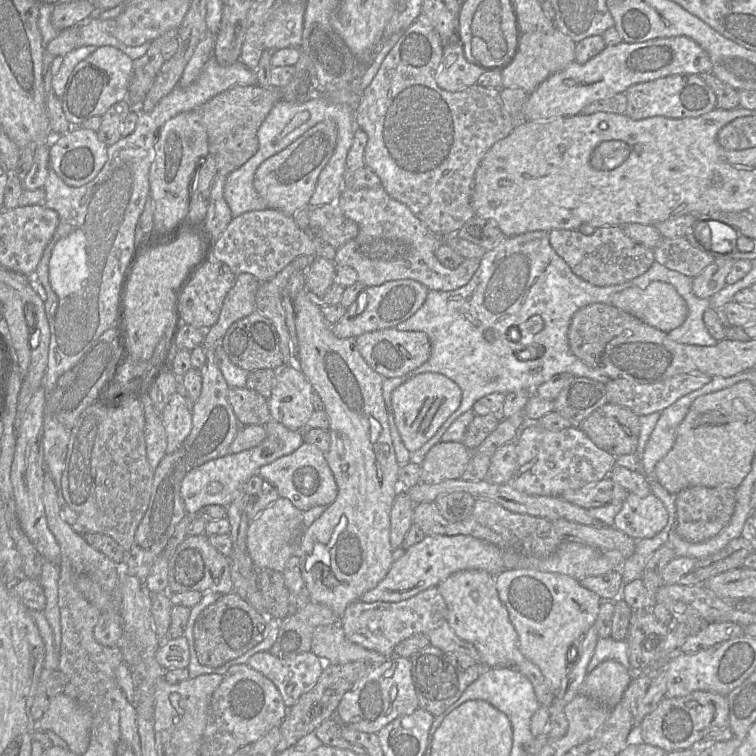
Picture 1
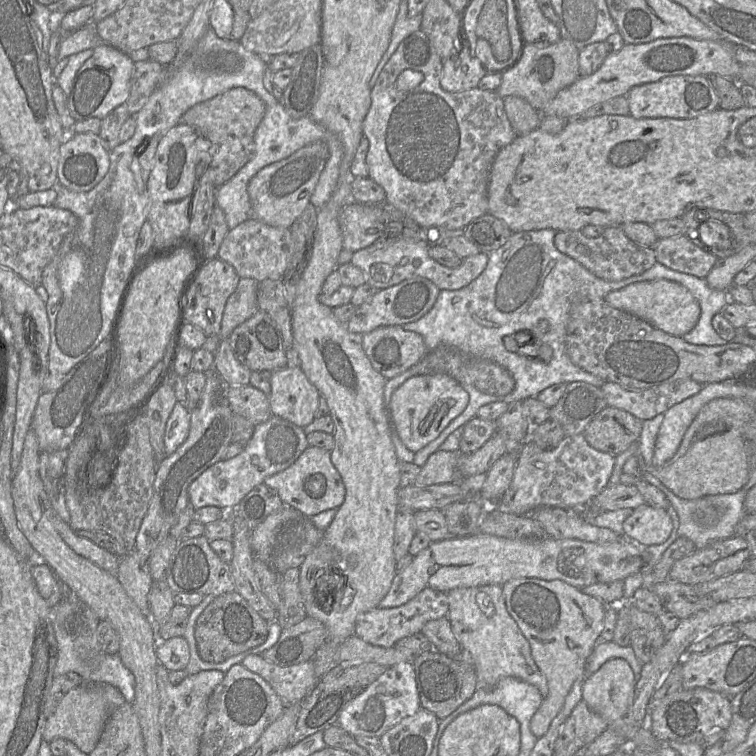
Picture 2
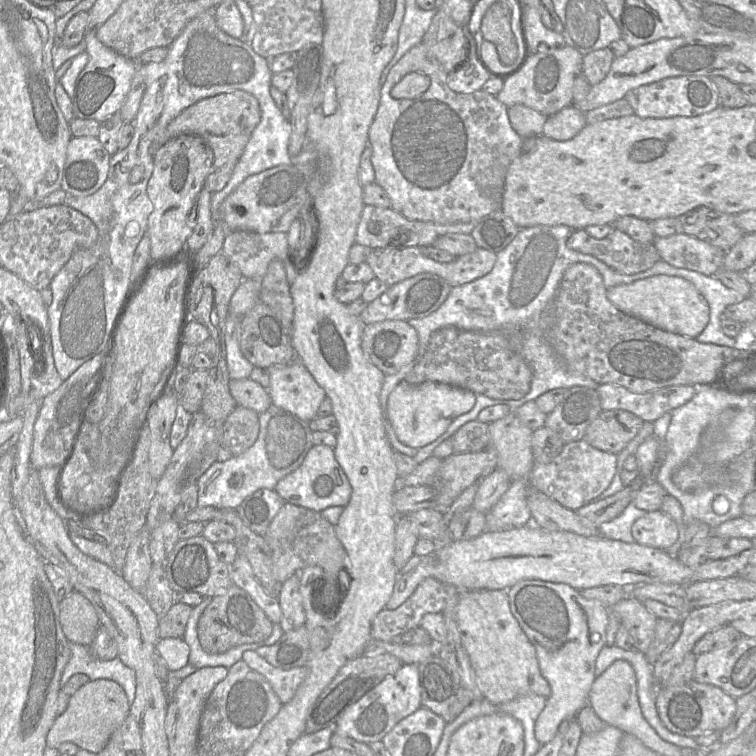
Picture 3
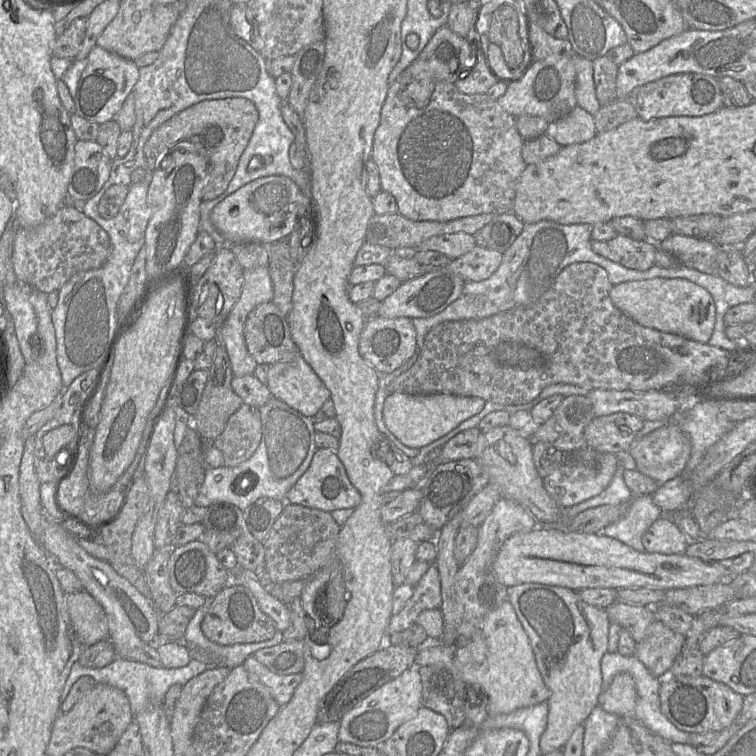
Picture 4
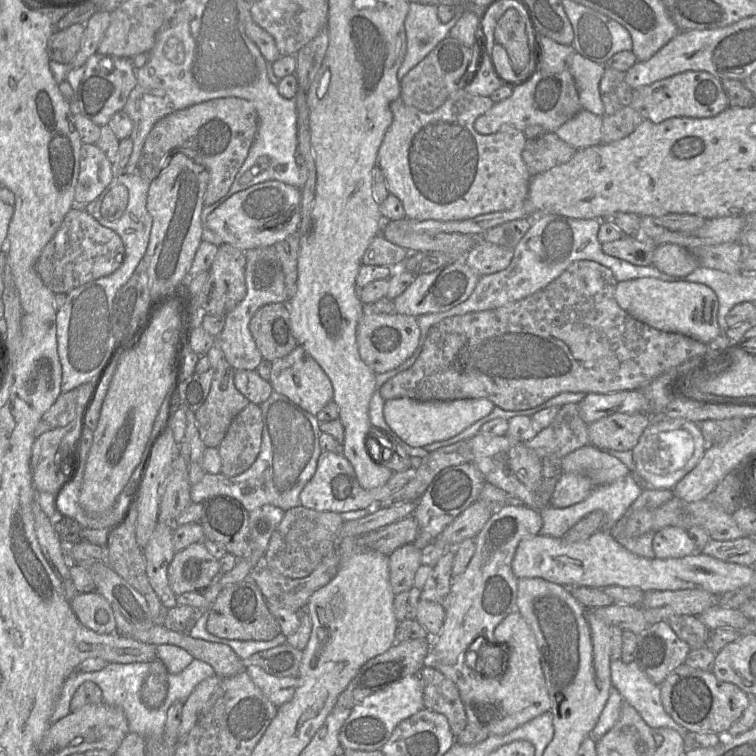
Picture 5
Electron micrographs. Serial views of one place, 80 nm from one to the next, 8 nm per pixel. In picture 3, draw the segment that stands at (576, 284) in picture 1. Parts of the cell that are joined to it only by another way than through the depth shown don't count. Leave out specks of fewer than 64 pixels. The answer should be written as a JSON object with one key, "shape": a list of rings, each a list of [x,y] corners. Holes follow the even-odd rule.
{"shape":[[[538,225],[521,228],[513,240],[496,253],[496,260],[490,272],[469,283],[452,287],[447,298],[434,312],[424,318],[407,321],[418,334],[417,359],[401,367],[397,373],[386,375],[379,395],[385,433],[393,450],[407,455],[413,458],[417,464],[421,464],[432,456],[437,446],[450,438],[461,426],[477,419],[480,411],[487,406],[506,404],[511,410],[515,410],[525,402],[535,400],[541,394],[555,388],[568,389],[573,386],[586,386],[596,389],[600,385],[589,377],[581,374],[571,374],[564,366],[559,355],[546,341],[547,312],[550,310],[550,304],[555,297],[565,270],[575,263],[586,263],[594,266],[601,274],[607,289],[657,275],[681,277],[691,282],[707,300],[710,308],[709,322],[702,333],[696,337],[696,340],[701,343],[720,346],[736,346],[735,339],[723,333],[721,320],[725,309],[729,305],[746,299],[744,295],[726,287],[714,275],[706,276],[696,271],[676,268],[663,260],[656,262],[651,268],[643,272],[622,274],[591,255],[570,249],[566,242],[573,231],[574,229],[565,225]],[[445,326],[456,326],[469,331],[502,332],[507,334],[511,343],[513,343],[518,353],[531,369],[530,389],[524,397],[517,400],[495,399],[482,394],[475,394],[476,401],[471,410],[456,417],[437,439],[417,450],[404,445],[397,438],[388,418],[388,397],[395,386],[415,367],[418,359],[424,355],[432,332]]]}

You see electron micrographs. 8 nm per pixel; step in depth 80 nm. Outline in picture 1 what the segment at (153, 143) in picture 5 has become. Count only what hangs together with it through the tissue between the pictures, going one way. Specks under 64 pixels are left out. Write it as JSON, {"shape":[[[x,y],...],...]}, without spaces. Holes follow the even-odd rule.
{"shape":[[[258,84],[235,86],[192,110],[208,134],[209,153],[216,160],[217,173],[228,176],[258,150],[257,131],[273,106],[281,100],[278,88]]]}

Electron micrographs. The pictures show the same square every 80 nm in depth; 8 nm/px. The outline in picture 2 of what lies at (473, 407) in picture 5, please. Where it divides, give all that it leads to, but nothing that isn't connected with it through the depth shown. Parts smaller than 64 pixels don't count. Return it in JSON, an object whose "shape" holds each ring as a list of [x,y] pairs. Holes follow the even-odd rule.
{"shape":[[[447,374],[414,375],[393,391],[389,421],[405,447],[415,453],[433,441],[451,420],[462,413],[468,401],[469,395],[465,389]]]}

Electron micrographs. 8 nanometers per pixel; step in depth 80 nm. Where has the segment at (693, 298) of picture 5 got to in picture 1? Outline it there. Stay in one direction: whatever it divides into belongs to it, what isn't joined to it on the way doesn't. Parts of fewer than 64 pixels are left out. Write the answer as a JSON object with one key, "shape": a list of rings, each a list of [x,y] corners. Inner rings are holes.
{"shape":[[[653,281],[645,288],[633,286],[618,292],[613,295],[610,304],[666,333],[682,325],[688,313],[686,302],[677,290],[661,281]]]}

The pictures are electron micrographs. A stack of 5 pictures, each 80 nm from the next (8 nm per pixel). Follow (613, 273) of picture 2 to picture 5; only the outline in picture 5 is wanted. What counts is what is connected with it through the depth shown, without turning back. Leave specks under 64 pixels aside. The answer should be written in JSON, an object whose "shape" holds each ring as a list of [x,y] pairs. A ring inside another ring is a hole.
{"shape":[[[623,236],[618,240],[601,244],[604,253],[627,261],[636,266],[650,266],[653,263],[655,246],[643,236]]]}

